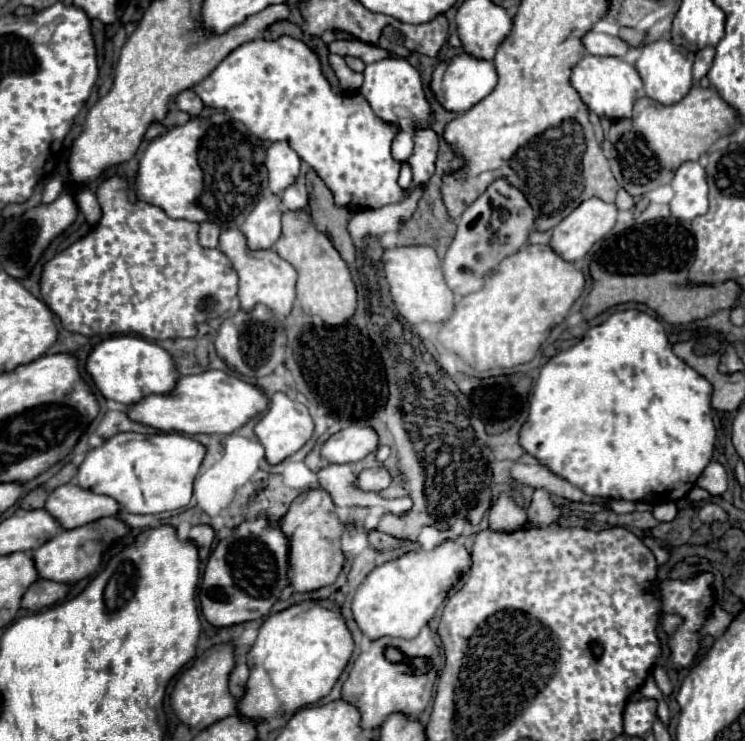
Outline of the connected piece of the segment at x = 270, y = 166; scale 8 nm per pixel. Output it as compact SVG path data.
M274 142L266 148L264 166L268 170L268 188L274 194L286 190L286 186L294 184L300 174L300 158L294 154L288 142Z

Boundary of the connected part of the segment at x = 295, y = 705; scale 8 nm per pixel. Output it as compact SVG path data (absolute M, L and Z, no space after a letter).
M304 602L268 616L248 652L250 678L246 694L238 702L238 712L248 720L260 722L294 714L326 698L346 668L352 650L352 636L334 606Z

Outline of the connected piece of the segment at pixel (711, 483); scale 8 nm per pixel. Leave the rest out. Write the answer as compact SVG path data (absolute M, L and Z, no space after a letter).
M710 462L706 466L706 470L700 474L696 486L702 488L702 490L708 490L714 496L724 494L726 488L728 488L728 476L726 476L724 466L718 464L718 462Z

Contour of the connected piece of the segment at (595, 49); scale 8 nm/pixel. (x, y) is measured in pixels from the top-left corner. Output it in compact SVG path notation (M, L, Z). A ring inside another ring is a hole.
M586 32L580 38L582 46L586 52L590 54L606 54L606 56L624 56L628 50L628 44L622 42L616 36L608 36L608 34L598 34L598 32Z

